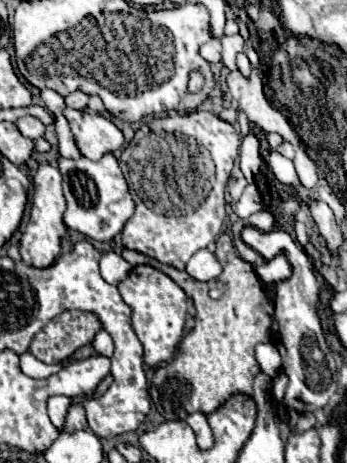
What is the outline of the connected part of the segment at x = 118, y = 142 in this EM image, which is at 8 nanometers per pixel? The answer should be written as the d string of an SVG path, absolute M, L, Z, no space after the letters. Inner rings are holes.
M64 108L62 114L66 116L78 150L82 156L90 160L98 160L108 152L122 148L124 136L112 124L112 120L96 114L96 112L80 112L72 108Z

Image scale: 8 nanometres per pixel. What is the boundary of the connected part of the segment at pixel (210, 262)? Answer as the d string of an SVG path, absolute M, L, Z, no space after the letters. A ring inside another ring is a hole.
M202 248L198 250L188 266L186 266L186 272L194 278L194 280L200 280L200 282L208 282L208 280L214 280L218 278L218 274L222 274L222 266L216 258L214 252L210 252L208 248Z

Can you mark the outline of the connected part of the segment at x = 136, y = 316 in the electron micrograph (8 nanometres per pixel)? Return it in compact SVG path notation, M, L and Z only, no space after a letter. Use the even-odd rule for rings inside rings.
M134 266L126 280L118 284L122 300L130 306L130 324L136 332L138 340L144 348L144 364L154 368L162 362L168 362L174 356L174 350L182 338L184 322L186 322L186 308L188 308L188 296L184 290L172 282L164 272L152 268L152 266Z

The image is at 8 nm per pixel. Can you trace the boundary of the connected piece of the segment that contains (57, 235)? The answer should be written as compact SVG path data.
M40 164L40 168L34 174L34 202L30 212L30 224L26 226L20 238L20 254L26 266L46 268L52 266L54 260L60 256L62 238L68 230L66 224L62 222L64 210L66 210L66 198L62 192L62 176L58 168L52 168L50 164Z

